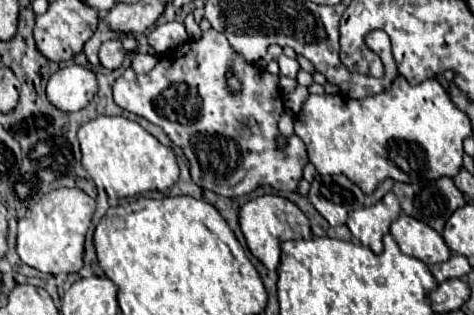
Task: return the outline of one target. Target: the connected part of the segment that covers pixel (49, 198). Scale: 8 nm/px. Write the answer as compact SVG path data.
M59 188L45 194L19 220L17 254L27 264L47 274L79 272L83 266L83 242L92 223L95 200L81 188Z

